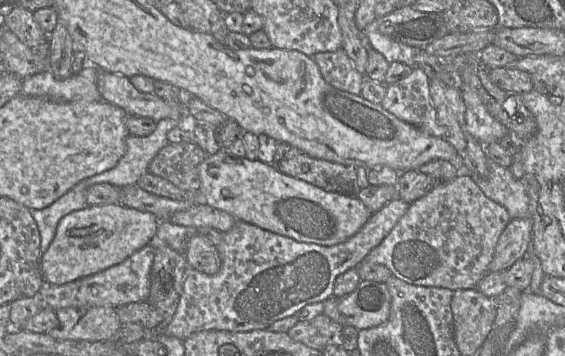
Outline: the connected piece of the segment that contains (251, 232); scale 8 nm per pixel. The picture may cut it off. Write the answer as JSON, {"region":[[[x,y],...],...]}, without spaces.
{"region":[[[396,196],[373,213],[354,236],[333,246],[298,242],[254,224],[237,221],[216,246],[221,259],[219,271],[207,275],[189,269],[177,310],[159,331],[186,340],[200,331],[262,330],[298,313],[306,305],[324,302],[333,296],[337,277],[355,269],[390,234],[409,206]]]}

